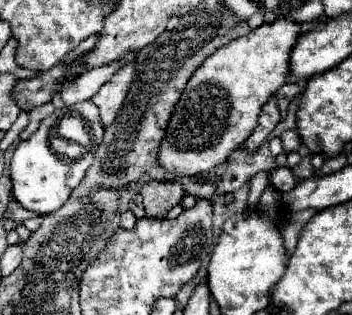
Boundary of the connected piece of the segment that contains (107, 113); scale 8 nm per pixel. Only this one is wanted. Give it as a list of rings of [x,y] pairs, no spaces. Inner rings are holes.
[[[126,64],[122,66],[110,82],[106,82],[94,96],[92,102],[98,106],[100,110],[100,122],[104,126],[104,130],[114,122],[118,110],[124,104],[124,98],[128,94],[130,82],[134,78],[134,64]]]

